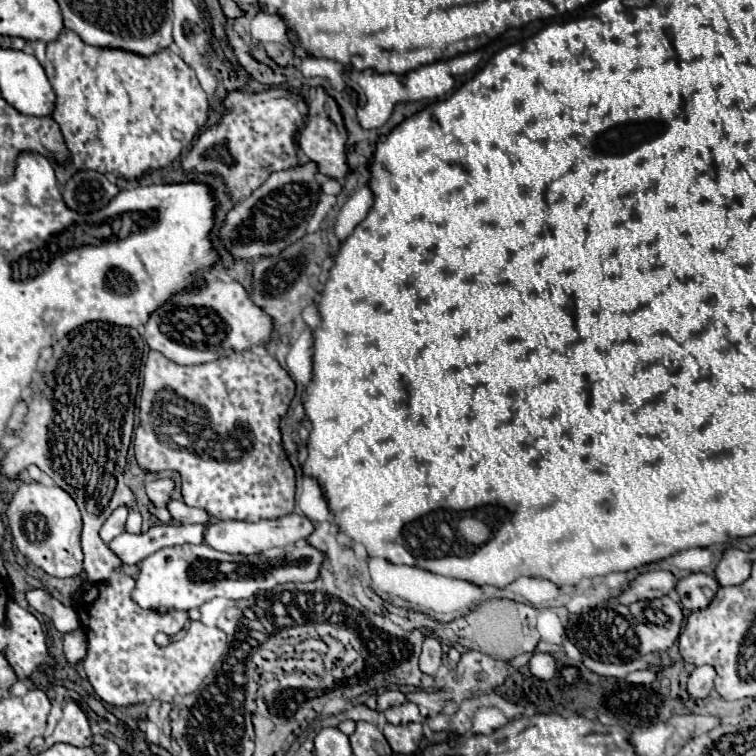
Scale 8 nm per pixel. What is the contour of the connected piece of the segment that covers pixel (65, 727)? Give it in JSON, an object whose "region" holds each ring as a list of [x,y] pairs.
{"region":[[[75,701],[65,703],[63,719],[57,723],[55,731],[49,737],[45,737],[45,747],[51,747],[55,743],[71,743],[75,747],[90,746],[97,754],[104,752],[102,746],[94,744],[87,715]]]}

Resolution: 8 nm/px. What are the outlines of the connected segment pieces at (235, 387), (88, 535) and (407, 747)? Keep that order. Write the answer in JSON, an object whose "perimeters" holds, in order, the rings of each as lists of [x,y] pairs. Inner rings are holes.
{"perimeters":[[[[265,347],[259,349],[251,349],[251,351],[241,351],[241,353],[233,353],[225,359],[219,361],[211,361],[211,363],[203,363],[203,365],[193,365],[193,367],[185,367],[185,365],[177,365],[173,361],[169,361],[163,353],[157,351],[149,351],[145,367],[143,367],[143,389],[141,389],[141,403],[139,403],[139,427],[135,431],[135,461],[137,467],[147,471],[147,473],[157,473],[157,471],[179,471],[181,475],[181,483],[183,483],[183,499],[187,505],[191,507],[199,507],[209,511],[211,517],[221,519],[221,521],[261,521],[261,519],[277,519],[277,517],[285,517],[293,511],[295,507],[295,469],[283,449],[283,439],[281,439],[281,429],[279,423],[285,417],[291,401],[295,397],[295,381],[289,377],[289,373],[277,363],[277,359],[273,355],[267,353]]],[[[91,321],[73,329],[65,339],[61,339],[55,345],[55,353],[47,361],[37,395],[29,403],[25,429],[17,431],[21,435],[21,443],[13,447],[1,461],[1,471],[9,479],[25,471],[29,465],[37,465],[75,499],[83,517],[81,547],[85,553],[85,571],[89,583],[107,581],[111,573],[123,565],[123,561],[101,541],[99,527],[117,507],[125,505],[131,511],[137,507],[133,491],[123,483],[123,469],[133,433],[133,411],[139,385],[137,375],[141,369],[143,349],[145,349],[143,337],[139,335],[137,329],[131,327],[121,327],[105,321]]],[[[387,723],[383,729],[383,735],[395,753],[411,755],[417,751],[423,739],[423,727],[421,723],[409,723],[409,725],[389,725]]]]}

